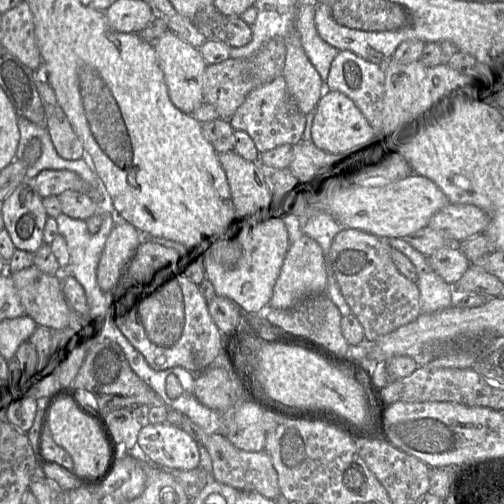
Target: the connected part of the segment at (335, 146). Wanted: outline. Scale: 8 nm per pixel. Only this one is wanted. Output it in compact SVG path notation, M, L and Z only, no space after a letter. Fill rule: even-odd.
M328 90L319 100L311 126L311 140L316 147L338 153L356 148L372 138L374 132L356 104L344 93Z

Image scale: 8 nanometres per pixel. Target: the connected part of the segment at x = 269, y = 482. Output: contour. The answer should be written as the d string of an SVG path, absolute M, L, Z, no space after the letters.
M186 415L182 429L199 445L207 448L212 460L214 480L243 491L258 492L266 498L276 499L280 492L278 474L270 455L265 451L244 451L235 447L222 433L207 434Z

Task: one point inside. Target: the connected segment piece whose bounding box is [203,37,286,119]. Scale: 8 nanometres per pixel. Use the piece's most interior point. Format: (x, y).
(226, 85)

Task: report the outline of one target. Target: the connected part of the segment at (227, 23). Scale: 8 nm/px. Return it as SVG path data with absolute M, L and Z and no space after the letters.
M213 4L198 11L193 23L207 40L220 40L230 47L244 46L252 38L251 25L240 16L222 14Z

